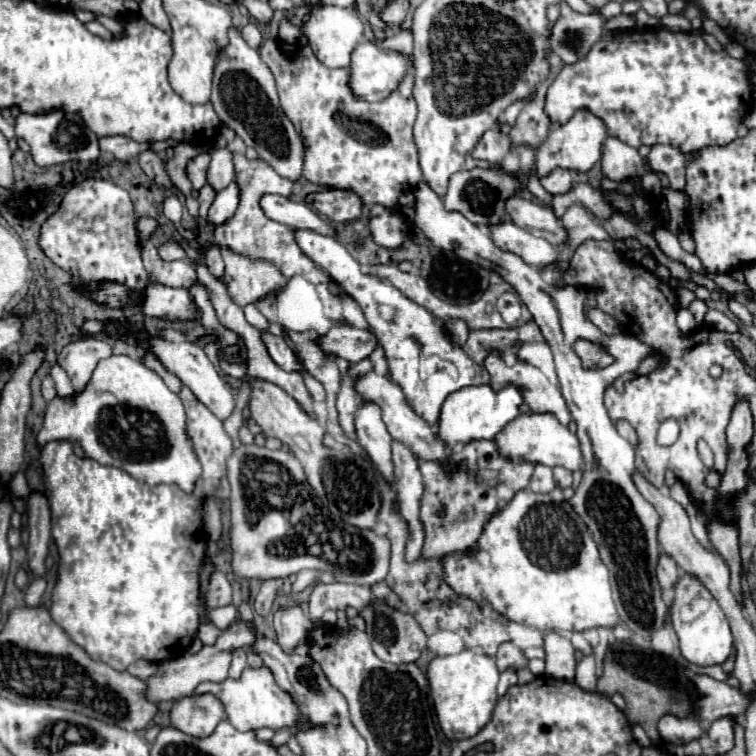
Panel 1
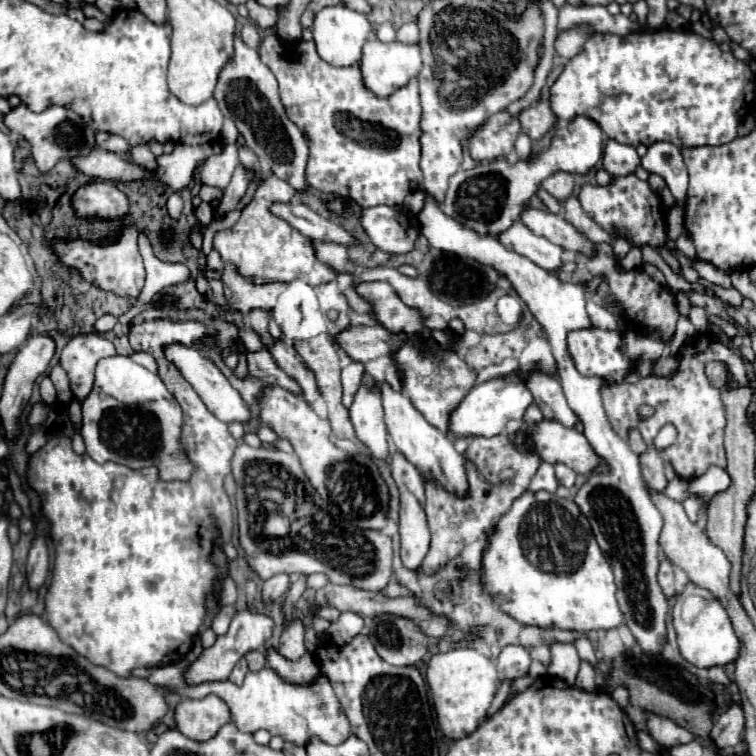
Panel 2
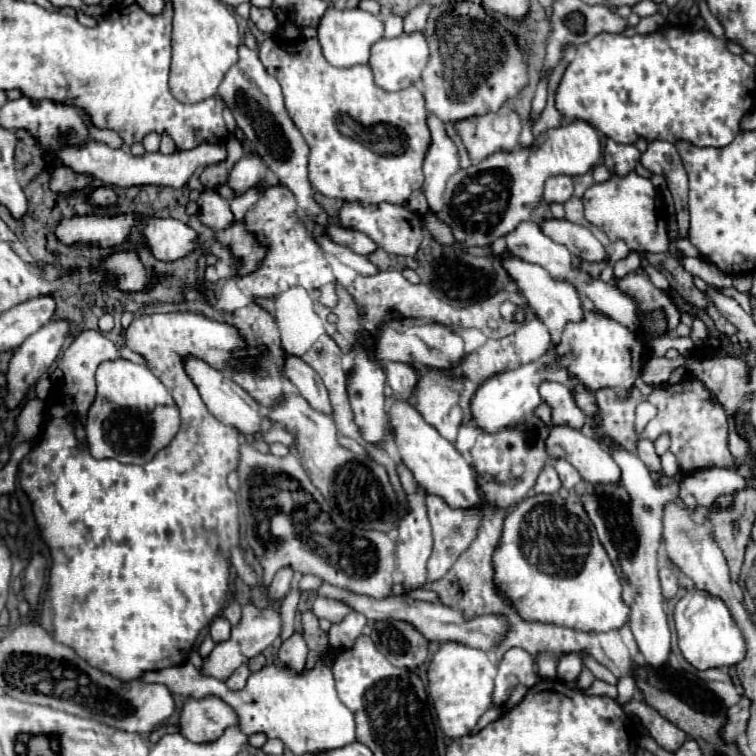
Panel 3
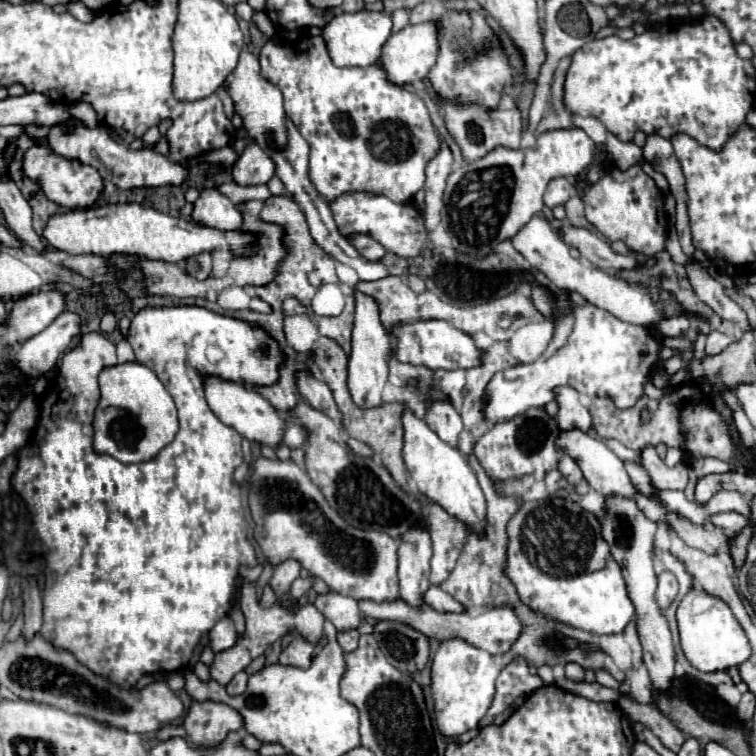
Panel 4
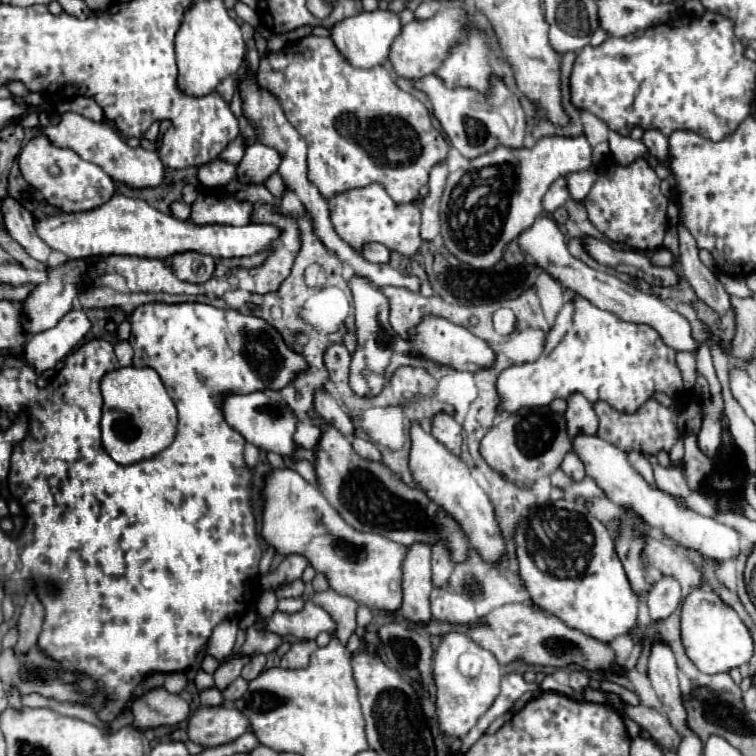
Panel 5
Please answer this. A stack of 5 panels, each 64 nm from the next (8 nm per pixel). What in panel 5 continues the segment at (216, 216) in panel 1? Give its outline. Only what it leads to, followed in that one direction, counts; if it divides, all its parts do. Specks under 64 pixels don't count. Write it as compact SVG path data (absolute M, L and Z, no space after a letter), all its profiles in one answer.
M260 142L250 144L248 152L236 166L236 174L240 182L262 184L268 176L272 176L280 166L280 154L274 148L268 148Z

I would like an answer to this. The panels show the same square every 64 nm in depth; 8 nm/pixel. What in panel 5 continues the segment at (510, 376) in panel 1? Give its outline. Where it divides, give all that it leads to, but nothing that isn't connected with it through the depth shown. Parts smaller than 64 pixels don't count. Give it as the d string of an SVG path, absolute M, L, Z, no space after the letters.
M574 392L572 396L568 396L568 408L564 412L564 420L568 424L568 434L576 436L576 434L596 434L598 430L598 416L592 408L592 404L580 396L578 392Z

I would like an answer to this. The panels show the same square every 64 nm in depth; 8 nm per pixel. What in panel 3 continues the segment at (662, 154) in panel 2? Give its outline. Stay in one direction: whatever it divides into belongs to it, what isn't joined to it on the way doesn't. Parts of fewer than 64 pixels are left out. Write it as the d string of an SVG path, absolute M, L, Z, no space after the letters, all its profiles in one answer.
M654 140L648 144L648 150L642 154L642 166L652 174L666 178L668 188L676 202L676 220L680 236L688 236L688 174L684 172L680 154L676 146L664 140Z

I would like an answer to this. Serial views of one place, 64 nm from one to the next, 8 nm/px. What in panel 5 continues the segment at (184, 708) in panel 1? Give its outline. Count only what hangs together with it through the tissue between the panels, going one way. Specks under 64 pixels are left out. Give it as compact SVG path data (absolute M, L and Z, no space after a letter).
M198 706L188 718L188 738L204 748L228 744L248 730L246 716L234 706Z

